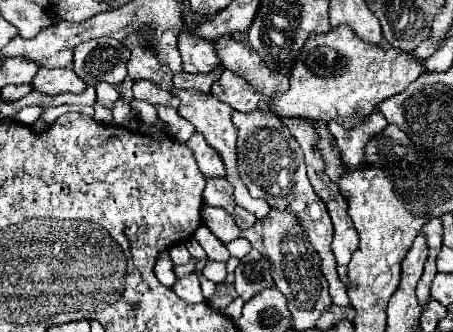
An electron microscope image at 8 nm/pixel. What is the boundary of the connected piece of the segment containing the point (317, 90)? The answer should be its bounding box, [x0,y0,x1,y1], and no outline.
[271,26,423,128]

